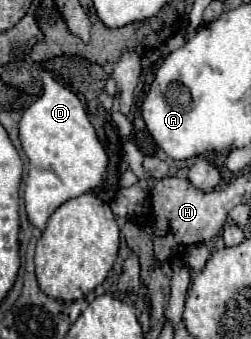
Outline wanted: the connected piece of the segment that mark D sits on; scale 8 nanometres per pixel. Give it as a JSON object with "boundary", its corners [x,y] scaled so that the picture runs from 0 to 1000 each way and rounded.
{"boundary":[[[171,209],[163,239],[171,280],[116,322],[100,322],[76,357],[76,404],[92,445],[116,463],[116,510],[100,540],[108,640],[139,670],[179,676],[187,646],[227,611],[410,540],[434,463],[323,292],[283,263],[227,245],[187,209]]]}

